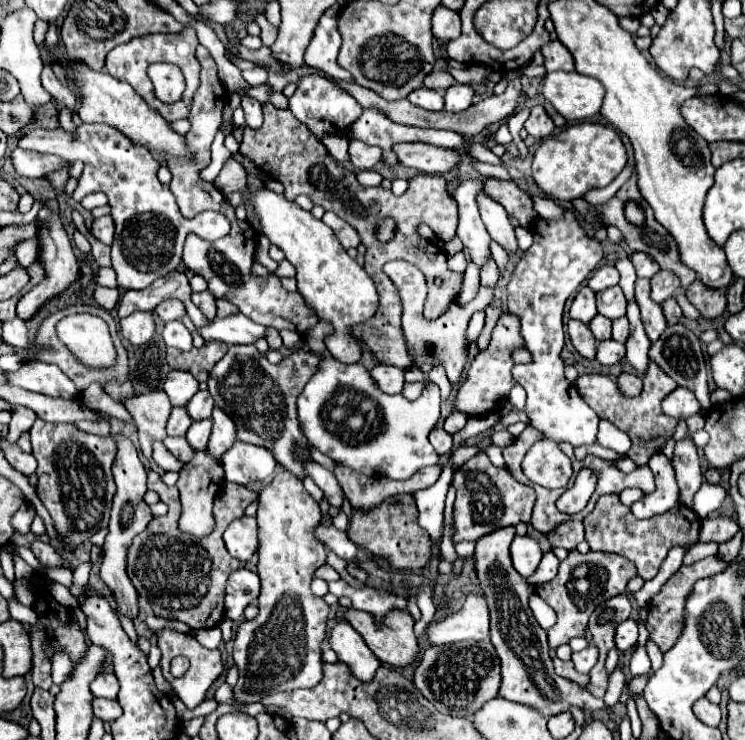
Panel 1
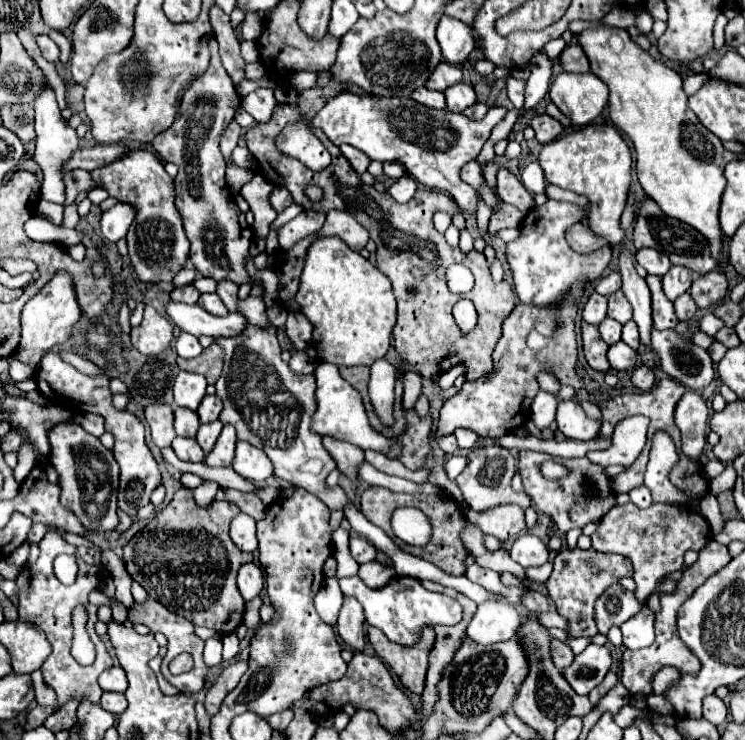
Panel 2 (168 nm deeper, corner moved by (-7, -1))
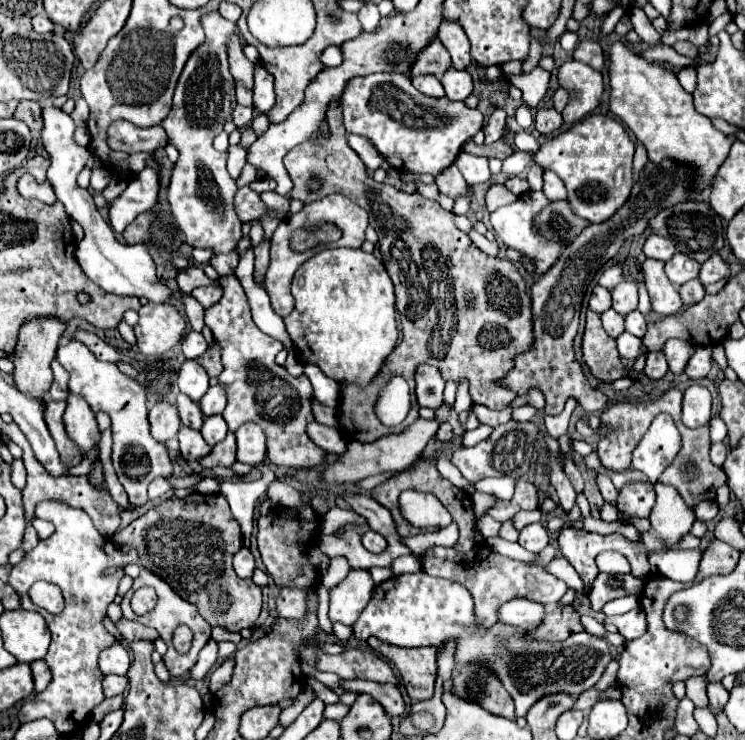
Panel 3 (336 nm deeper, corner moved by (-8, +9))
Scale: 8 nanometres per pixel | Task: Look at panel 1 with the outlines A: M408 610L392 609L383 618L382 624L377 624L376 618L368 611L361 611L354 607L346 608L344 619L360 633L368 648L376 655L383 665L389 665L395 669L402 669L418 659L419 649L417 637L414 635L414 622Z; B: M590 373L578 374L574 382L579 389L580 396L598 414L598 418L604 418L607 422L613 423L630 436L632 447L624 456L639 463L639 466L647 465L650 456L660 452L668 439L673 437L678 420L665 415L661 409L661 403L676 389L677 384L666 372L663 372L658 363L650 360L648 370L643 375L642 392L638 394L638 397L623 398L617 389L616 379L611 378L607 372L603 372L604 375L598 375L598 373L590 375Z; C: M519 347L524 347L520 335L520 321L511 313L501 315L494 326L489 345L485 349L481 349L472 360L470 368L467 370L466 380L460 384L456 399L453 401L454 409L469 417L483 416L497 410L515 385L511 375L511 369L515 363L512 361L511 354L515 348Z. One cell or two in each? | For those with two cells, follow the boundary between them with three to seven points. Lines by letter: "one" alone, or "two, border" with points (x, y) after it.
A: one
B: one
C: one

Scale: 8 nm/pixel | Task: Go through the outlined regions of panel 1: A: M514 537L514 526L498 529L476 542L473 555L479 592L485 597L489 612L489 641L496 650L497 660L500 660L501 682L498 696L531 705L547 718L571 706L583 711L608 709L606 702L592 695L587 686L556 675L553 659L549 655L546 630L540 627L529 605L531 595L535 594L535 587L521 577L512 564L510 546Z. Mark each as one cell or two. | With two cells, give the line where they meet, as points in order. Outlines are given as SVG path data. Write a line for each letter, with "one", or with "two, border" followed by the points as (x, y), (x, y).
A: one

